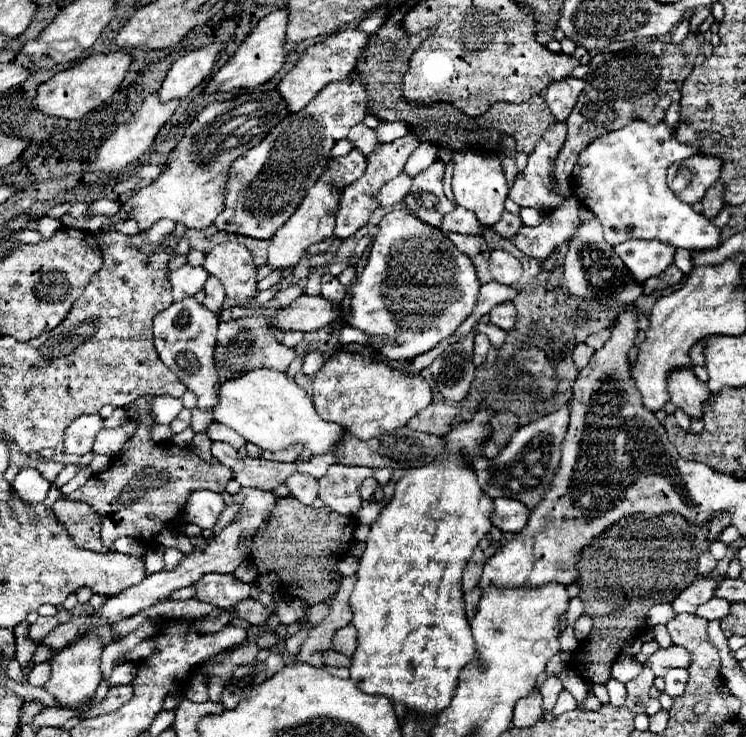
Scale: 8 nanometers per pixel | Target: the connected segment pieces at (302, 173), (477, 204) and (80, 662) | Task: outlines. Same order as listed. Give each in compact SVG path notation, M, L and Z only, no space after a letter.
M349 76L345 80L339 80L339 82L329 84L327 88L323 88L315 96L315 100L311 100L299 112L295 112L295 114L287 116L285 120L281 120L265 136L265 140L259 146L251 148L247 154L239 156L229 166L229 174L227 174L227 182L225 182L225 208L217 216L217 220L213 222L215 228L223 230L223 232L243 234L243 236L249 236L249 238L261 238L261 240L271 238L277 232L277 228L281 228L289 220L289 216L301 204L303 196L307 196L309 188L323 174L323 170L327 166L327 160L331 158L329 156L331 148L341 138L347 138L349 128L359 124L365 118L365 114L367 114L367 108L365 108L365 88L363 88L363 82L357 80L355 76Z
M439 148L439 158L443 162L453 162L455 172L453 172L453 194L459 206L471 210L477 214L481 224L493 226L495 222L501 220L501 214L505 212L505 200L507 200L507 178L503 174L501 162L497 154L489 152L479 152L479 150L449 150L449 148Z
M93 630L85 632L81 640L73 642L71 646L65 646L63 650L59 650L51 658L51 678L43 686L43 690L47 690L61 704L61 708L77 710L89 698L93 698L93 694L95 694L95 690L97 690L97 686L101 682L101 668L99 668L101 652L103 652L101 636L95 634Z

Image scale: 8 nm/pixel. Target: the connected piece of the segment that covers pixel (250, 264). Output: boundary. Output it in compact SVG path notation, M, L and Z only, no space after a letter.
M217 244L207 254L203 268L221 280L227 296L237 300L237 304L249 304L257 294L255 262L243 244Z

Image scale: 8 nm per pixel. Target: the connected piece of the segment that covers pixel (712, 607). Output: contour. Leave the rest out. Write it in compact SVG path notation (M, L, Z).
M711 598L709 602L701 604L697 608L697 616L705 618L705 620L721 620L723 616L727 616L729 612L729 602L727 600L719 600L719 598Z

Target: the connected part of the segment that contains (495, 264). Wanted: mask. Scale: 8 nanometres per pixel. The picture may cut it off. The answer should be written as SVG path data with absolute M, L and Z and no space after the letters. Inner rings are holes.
M493 250L491 252L489 270L491 270L491 276L495 282L507 284L507 286L515 286L523 276L521 262L505 250Z

